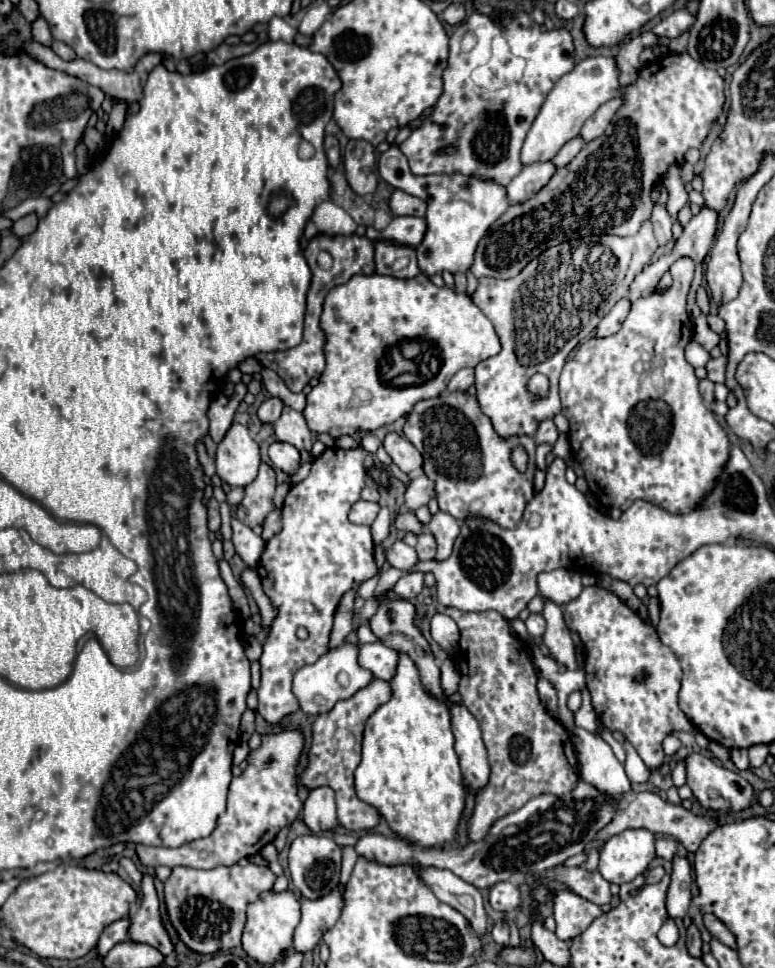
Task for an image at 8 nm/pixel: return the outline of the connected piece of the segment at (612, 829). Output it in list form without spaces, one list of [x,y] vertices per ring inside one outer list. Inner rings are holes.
[[[637,793],[633,801],[629,801],[627,805],[623,805],[621,809],[615,811],[613,819],[595,835],[595,839],[585,847],[585,851],[589,849],[597,849],[601,851],[603,845],[613,837],[619,835],[625,829],[649,829],[651,833],[663,833],[663,835],[671,835],[675,837],[687,851],[697,851],[701,841],[715,829],[715,823],[709,817],[697,817],[693,815],[689,809],[685,809],[683,805],[671,805],[667,801],[663,801],[657,793]]]

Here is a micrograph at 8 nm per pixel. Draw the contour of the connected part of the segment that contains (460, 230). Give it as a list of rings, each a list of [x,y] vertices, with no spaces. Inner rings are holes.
[[[391,145],[389,151],[379,155],[379,173],[393,187],[417,195],[427,201],[427,233],[421,245],[415,249],[419,259],[419,269],[425,275],[451,271],[451,273],[469,273],[473,265],[473,255],[477,243],[487,233],[487,229],[509,209],[507,189],[493,179],[477,179],[461,173],[451,175],[413,175],[407,163],[407,157],[399,151],[397,145]]]

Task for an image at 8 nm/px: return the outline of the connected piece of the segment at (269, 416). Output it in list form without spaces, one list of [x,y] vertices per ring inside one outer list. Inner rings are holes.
[[[269,397],[261,403],[261,407],[257,409],[257,415],[259,415],[261,423],[273,423],[279,419],[281,409],[283,409],[283,401],[277,397]]]

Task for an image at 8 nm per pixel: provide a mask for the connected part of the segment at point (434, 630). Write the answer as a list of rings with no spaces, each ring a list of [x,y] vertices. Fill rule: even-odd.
[[[435,613],[430,620],[430,633],[443,651],[447,651],[450,656],[457,656],[460,632],[457,623],[449,615]]]

